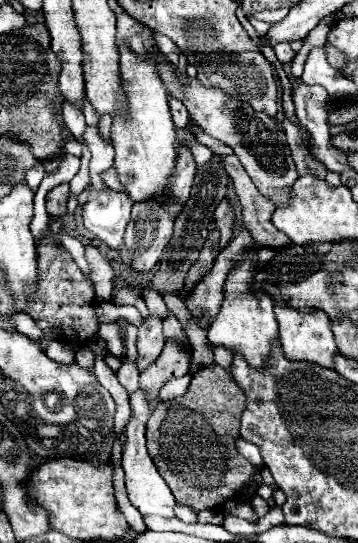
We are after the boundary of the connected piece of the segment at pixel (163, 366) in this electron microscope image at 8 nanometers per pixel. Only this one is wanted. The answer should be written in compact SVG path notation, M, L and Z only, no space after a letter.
M172 338L172 340L166 340L166 346L164 346L162 354L158 356L158 360L154 364L150 364L150 368L140 372L140 386L148 388L148 392L152 396L150 408L156 406L158 390L160 390L160 384L164 384L164 380L168 380L172 376L188 374L190 358L192 358L192 348L190 348L188 338L186 340Z

